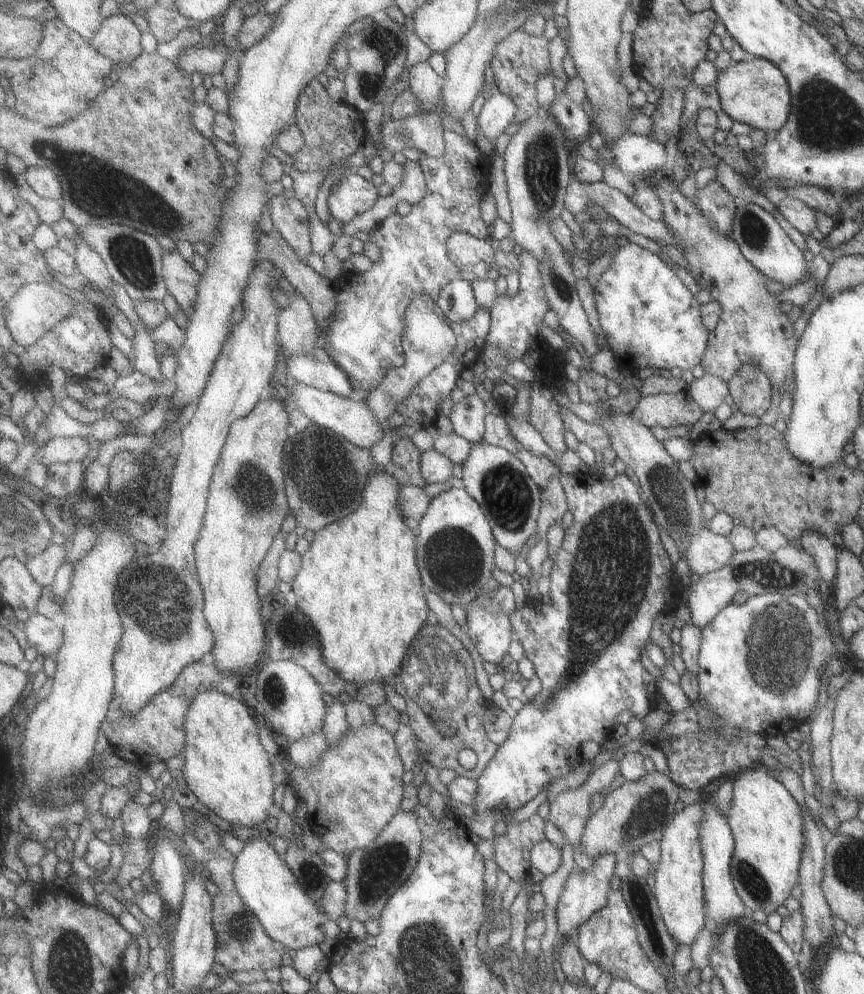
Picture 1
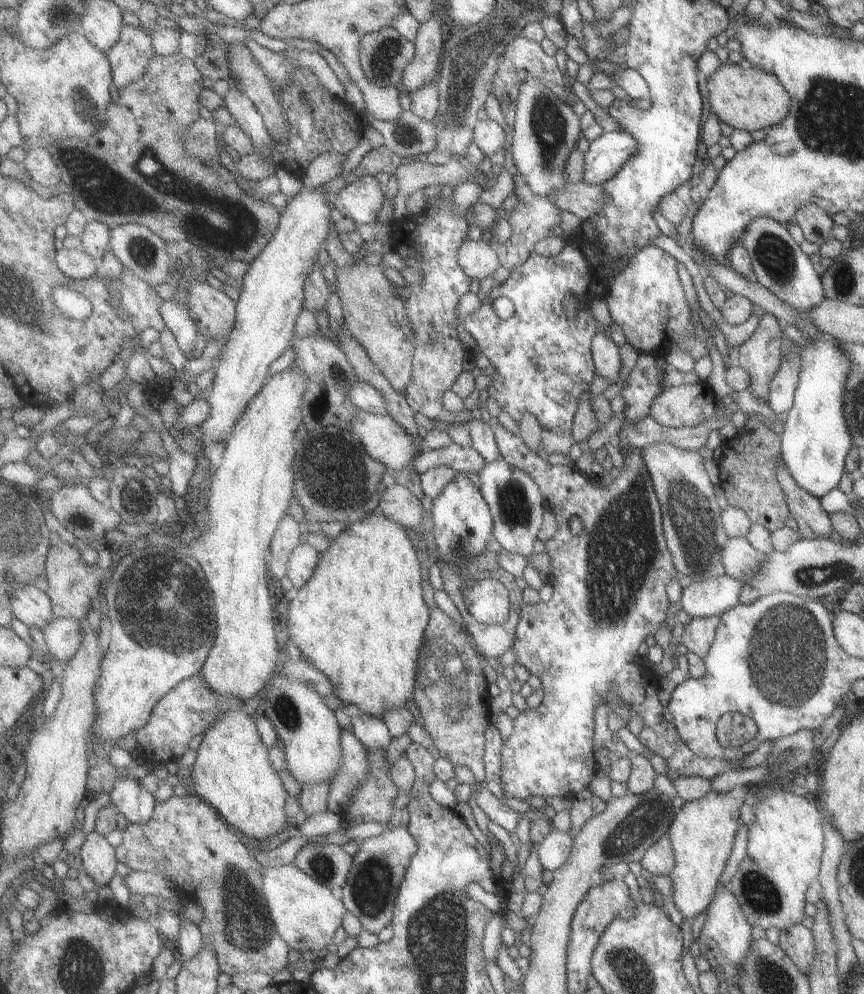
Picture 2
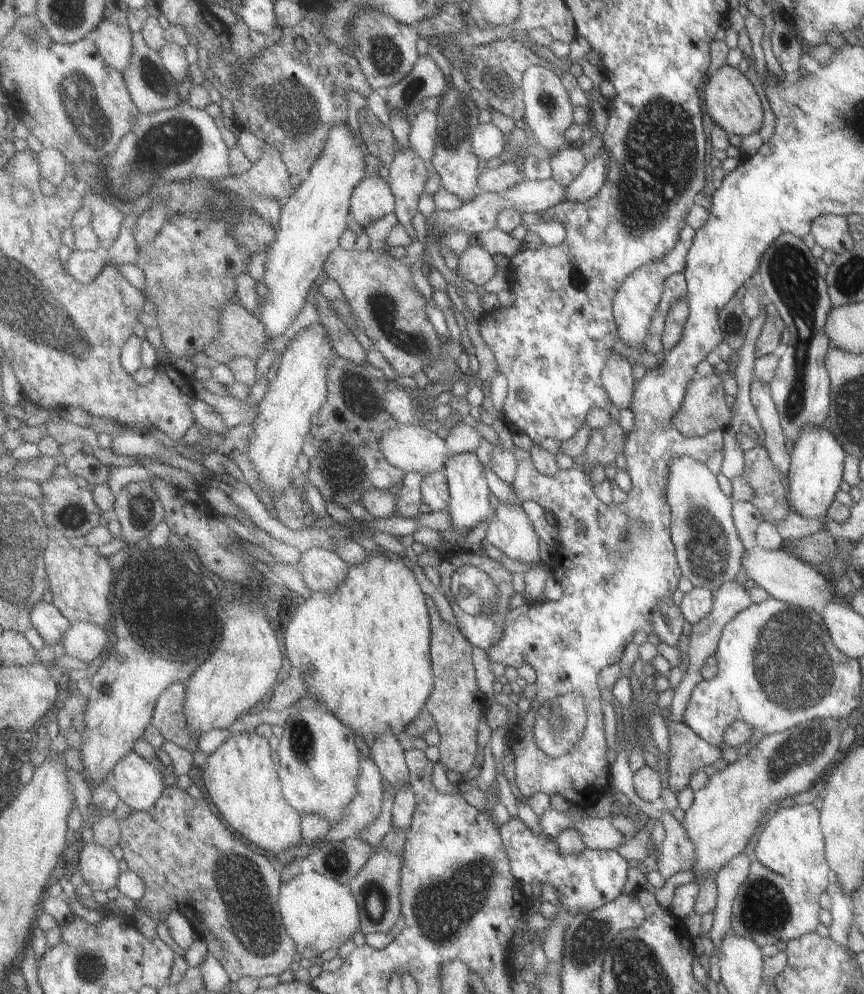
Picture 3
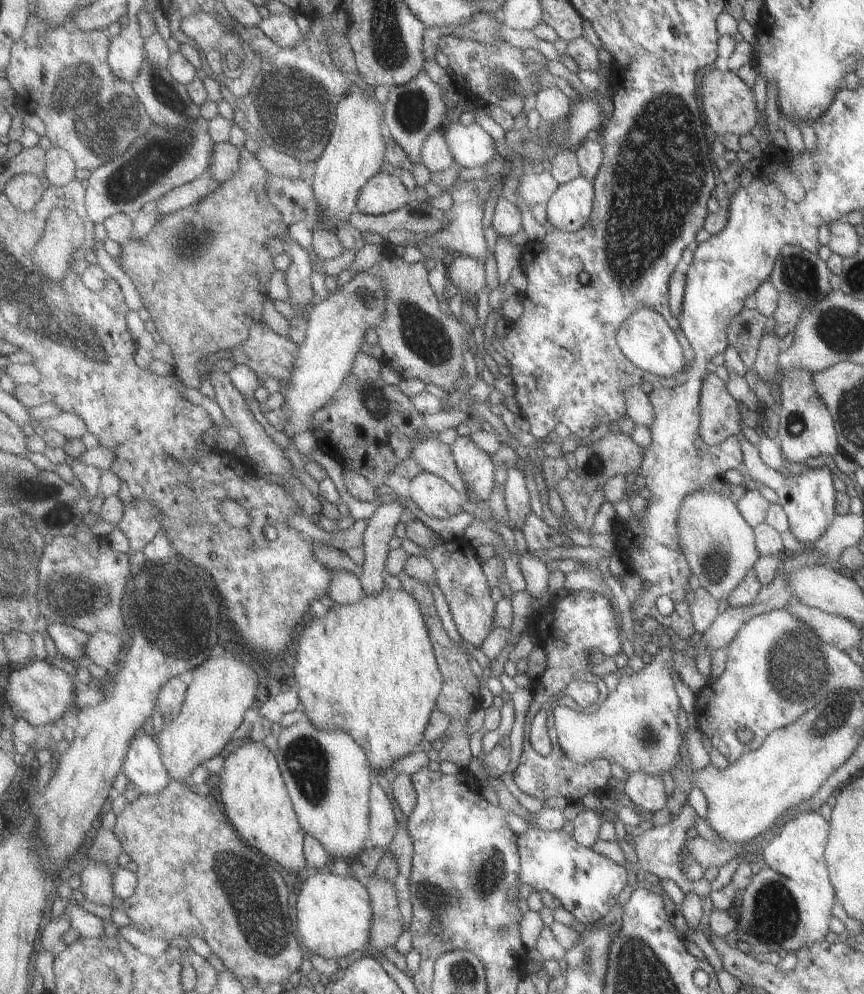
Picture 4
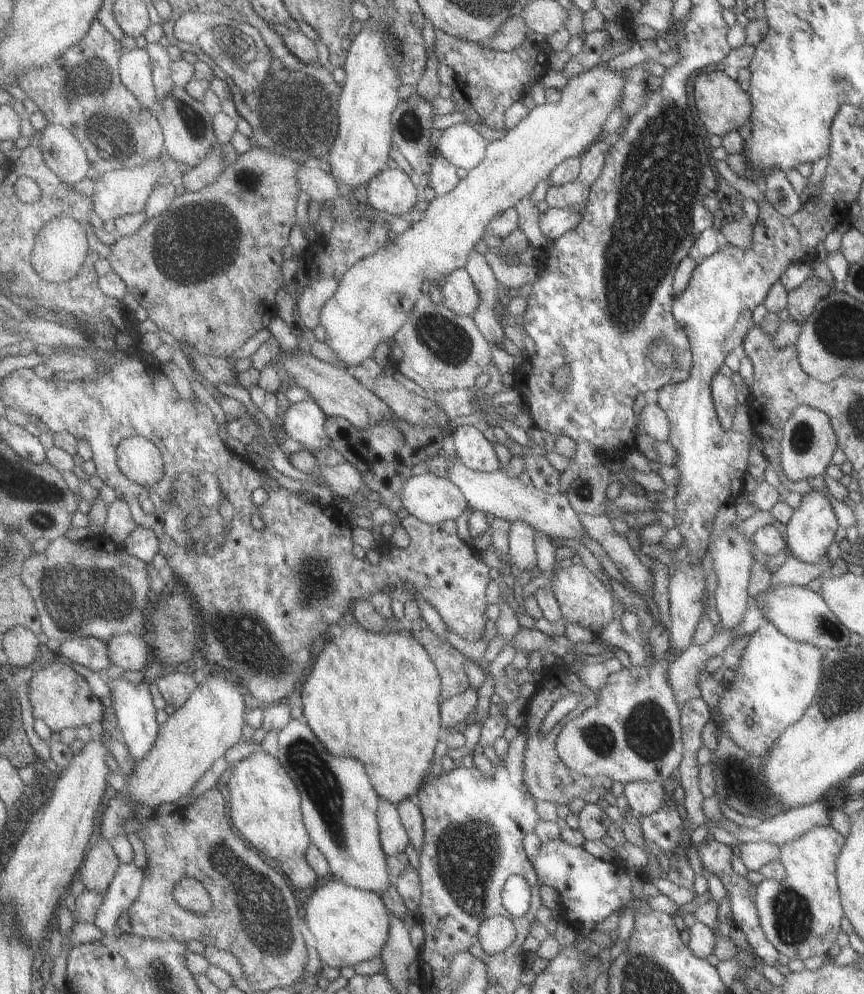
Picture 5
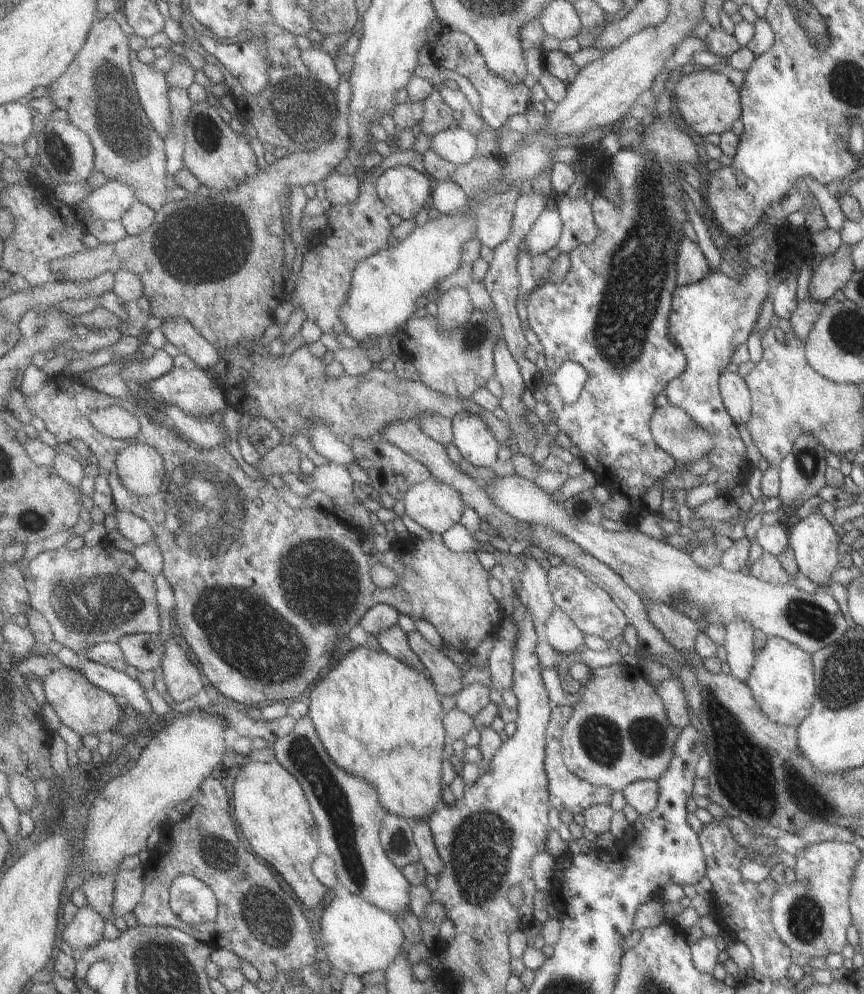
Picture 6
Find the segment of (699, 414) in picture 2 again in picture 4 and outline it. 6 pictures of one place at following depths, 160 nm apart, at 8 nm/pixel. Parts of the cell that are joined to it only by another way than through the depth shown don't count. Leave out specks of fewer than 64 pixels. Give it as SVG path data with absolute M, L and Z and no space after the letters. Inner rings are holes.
M709 373L704 380L702 388L702 399L700 400L702 406L702 425L700 426L700 433L703 440L707 444L718 445L721 444L725 438L731 435L736 435L740 426L740 416L737 412L737 401L731 398L726 388L726 383L715 373Z

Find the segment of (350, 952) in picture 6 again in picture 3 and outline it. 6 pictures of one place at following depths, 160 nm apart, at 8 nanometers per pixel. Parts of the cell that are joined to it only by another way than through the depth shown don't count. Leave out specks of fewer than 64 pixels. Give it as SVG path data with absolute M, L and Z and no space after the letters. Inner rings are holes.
M315 870L309 873L299 872L280 888L280 913L302 958L320 957L327 950L337 951L341 944L352 940L362 926L360 904L356 896L353 896L348 884L343 884L336 878L323 876Z

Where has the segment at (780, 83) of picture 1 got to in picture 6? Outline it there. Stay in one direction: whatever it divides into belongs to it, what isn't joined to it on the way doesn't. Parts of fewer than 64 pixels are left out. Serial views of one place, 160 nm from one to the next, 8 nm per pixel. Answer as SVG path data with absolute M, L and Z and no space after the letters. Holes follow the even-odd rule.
M717 68L683 75L674 88L673 98L676 99L676 108L682 120L703 138L713 133L721 136L739 118L740 94L737 94L737 88Z

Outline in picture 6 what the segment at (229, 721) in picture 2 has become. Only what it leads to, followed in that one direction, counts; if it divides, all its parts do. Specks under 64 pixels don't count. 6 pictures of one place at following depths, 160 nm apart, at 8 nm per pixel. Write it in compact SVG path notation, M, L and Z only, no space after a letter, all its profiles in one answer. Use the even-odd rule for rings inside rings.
M277 760L270 763L250 761L235 775L233 814L253 852L265 863L272 864L283 882L289 883L294 894L307 906L317 908L323 900L327 902L327 887L312 869L315 859L323 854L316 816L300 780Z

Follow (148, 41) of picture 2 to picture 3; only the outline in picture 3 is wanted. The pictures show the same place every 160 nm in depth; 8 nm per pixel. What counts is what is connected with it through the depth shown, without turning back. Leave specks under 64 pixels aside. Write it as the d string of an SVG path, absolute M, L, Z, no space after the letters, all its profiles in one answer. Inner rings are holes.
M133 33L133 56L129 68L122 73L125 77L130 95L141 113L154 113L175 108L181 104L182 96L176 78L165 68L161 55L153 50L145 40L143 33Z

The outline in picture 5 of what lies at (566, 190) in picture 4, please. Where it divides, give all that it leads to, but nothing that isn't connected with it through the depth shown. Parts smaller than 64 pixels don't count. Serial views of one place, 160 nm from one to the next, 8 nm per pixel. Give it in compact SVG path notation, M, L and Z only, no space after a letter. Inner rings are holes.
M549 208L540 218L541 232L551 241L561 238L566 232L573 230L584 217L584 212Z

